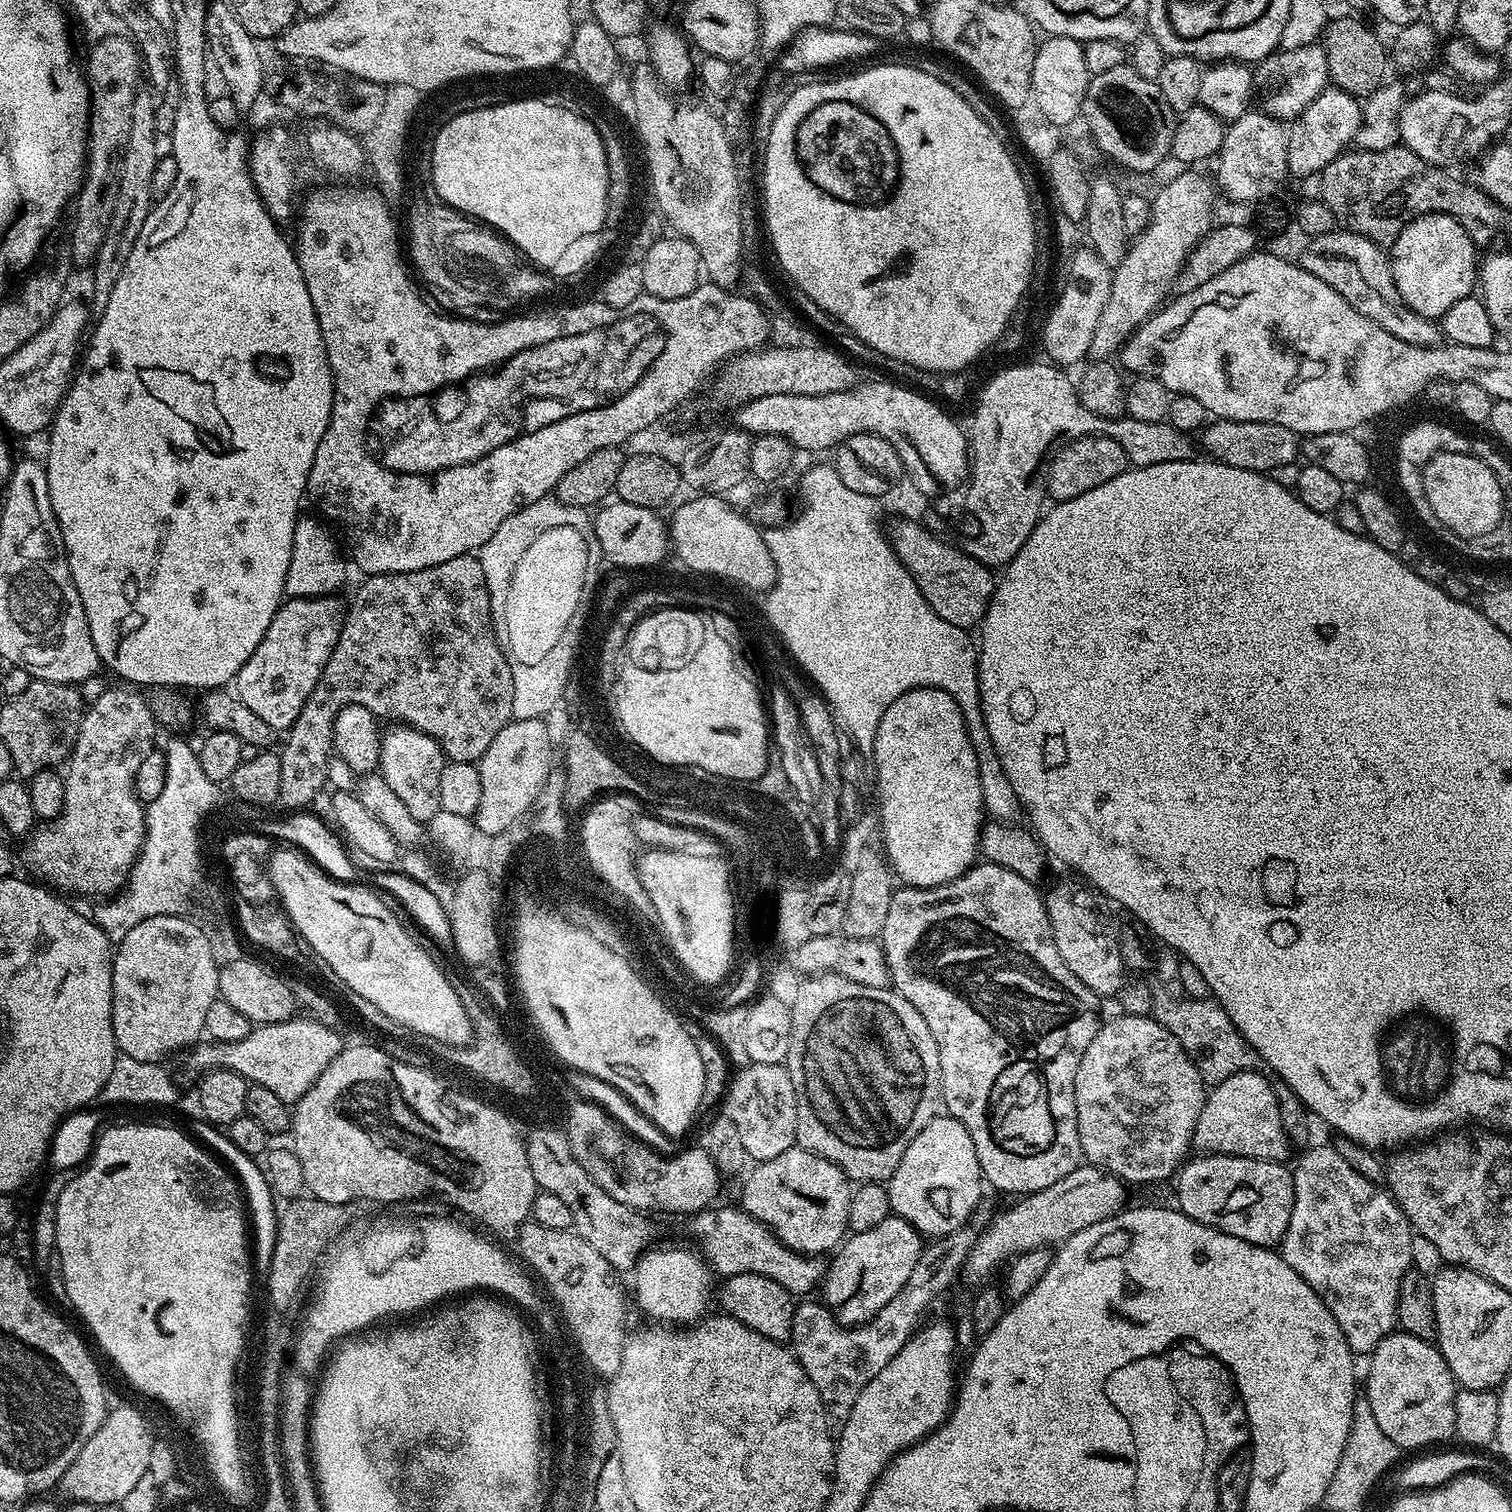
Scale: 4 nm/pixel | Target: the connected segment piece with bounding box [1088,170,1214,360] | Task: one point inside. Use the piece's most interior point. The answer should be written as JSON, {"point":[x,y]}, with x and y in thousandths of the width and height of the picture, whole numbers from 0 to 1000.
{"point":[782,140]}

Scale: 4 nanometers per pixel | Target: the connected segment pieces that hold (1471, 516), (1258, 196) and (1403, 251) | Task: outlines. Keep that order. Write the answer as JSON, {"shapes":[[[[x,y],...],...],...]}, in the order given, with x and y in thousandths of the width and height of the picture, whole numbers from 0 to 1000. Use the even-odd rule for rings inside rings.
{"shapes":[[[[973,298],[970,300],[951,300],[946,303],[939,313],[941,331],[944,333],[952,345],[955,345],[963,354],[969,356],[983,354],[995,343],[996,331],[991,317],[983,306]]],[[[835,73],[823,74],[810,85],[805,107],[805,124],[808,124],[813,132],[817,134],[841,132],[852,116],[852,93],[849,81]]],[[[946,140],[944,143],[938,143],[933,146],[925,155],[923,159],[919,163],[919,174],[922,189],[925,189],[925,194],[927,200],[933,205],[940,208],[944,212],[952,212],[952,210],[962,202],[962,200],[967,200],[967,197],[974,195],[978,188],[978,167],[972,155],[962,144]]]]}

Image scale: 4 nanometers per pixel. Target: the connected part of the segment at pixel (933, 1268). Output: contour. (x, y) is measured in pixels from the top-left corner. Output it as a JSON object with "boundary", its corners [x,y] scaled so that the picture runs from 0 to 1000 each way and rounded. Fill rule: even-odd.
{"boundary":[[[638,811],[630,815],[628,817],[617,819],[609,828],[607,837],[604,837],[602,845],[599,845],[599,851],[597,851],[597,853],[594,853],[594,856],[591,856],[591,858],[589,858],[589,861],[586,861],[586,864],[583,864],[583,866],[581,866],[581,869],[578,869],[578,872],[575,872],[572,876],[565,877],[556,876],[552,872],[552,869],[548,866],[547,862],[544,861],[539,862],[537,858],[526,862],[522,891],[533,906],[536,914],[538,914],[538,919],[541,919],[541,925],[544,925],[544,930],[548,935],[548,940],[558,940],[561,937],[567,922],[570,922],[570,917],[573,917],[573,914],[575,914],[575,911],[578,911],[578,909],[581,909],[581,906],[583,906],[583,903],[586,903],[586,901],[589,901],[589,898],[591,898],[591,896],[594,896],[594,893],[597,893],[597,890],[599,890],[599,888],[604,881],[609,878],[610,874],[612,872],[612,871],[610,872],[611,867],[632,846],[634,847],[636,846],[638,835],[644,824],[646,817],[646,813]]]}

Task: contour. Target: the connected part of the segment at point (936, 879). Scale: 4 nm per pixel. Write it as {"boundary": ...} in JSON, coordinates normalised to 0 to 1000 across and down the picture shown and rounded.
{"boundary":[[[605,455],[589,464],[586,467],[586,472],[583,472],[583,478],[581,478],[581,485],[578,485],[578,493],[575,498],[577,508],[579,510],[579,526],[582,528],[582,549],[581,552],[585,552],[583,556],[583,563],[589,572],[593,583],[597,583],[601,587],[617,587],[631,581],[634,581],[640,576],[647,569],[647,562],[648,560],[649,547],[651,544],[652,538],[649,530],[649,520],[647,517],[647,501],[644,499],[644,493],[640,487],[640,481],[638,479],[638,473],[622,455]]]}

